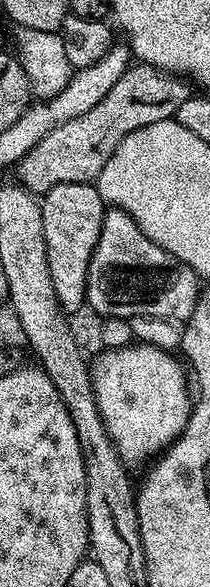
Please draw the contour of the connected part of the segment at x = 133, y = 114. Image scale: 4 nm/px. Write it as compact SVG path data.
M133 63L126 74L118 78L110 94L106 94L106 98L94 106L94 110L86 110L86 114L78 118L62 122L62 126L50 130L50 134L46 134L46 138L42 138L42 142L30 150L30 154L20 159L19 183L29 192L37 194L46 193L66 182L93 183L98 174L102 174L102 166L110 162L110 154L118 150L127 136L134 134L134 130L142 130L142 126L173 119L189 95L190 84L187 79L165 72L163 68L155 68L153 64Z

